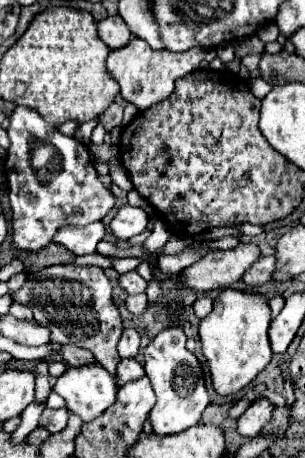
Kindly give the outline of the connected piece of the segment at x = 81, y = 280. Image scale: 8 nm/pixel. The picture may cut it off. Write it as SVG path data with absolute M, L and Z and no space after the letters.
M76 264L44 268L36 276L28 276L24 288L16 292L16 302L32 306L34 320L52 328L52 342L88 348L98 364L116 376L116 364L120 362L116 344L122 334L122 318L112 300L112 284L102 268Z

